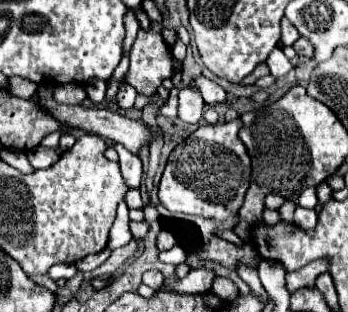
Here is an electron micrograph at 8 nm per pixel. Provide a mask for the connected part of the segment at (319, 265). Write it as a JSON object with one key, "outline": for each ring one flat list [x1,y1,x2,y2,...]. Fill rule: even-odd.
{"outline":[[320,258,320,260,314,260,310,264,306,264,304,268,300,270,294,270,294,272,288,272,286,274,286,284,288,284,288,290,294,292,302,286,314,286,314,280,318,274,322,272,328,272,328,260]]}

